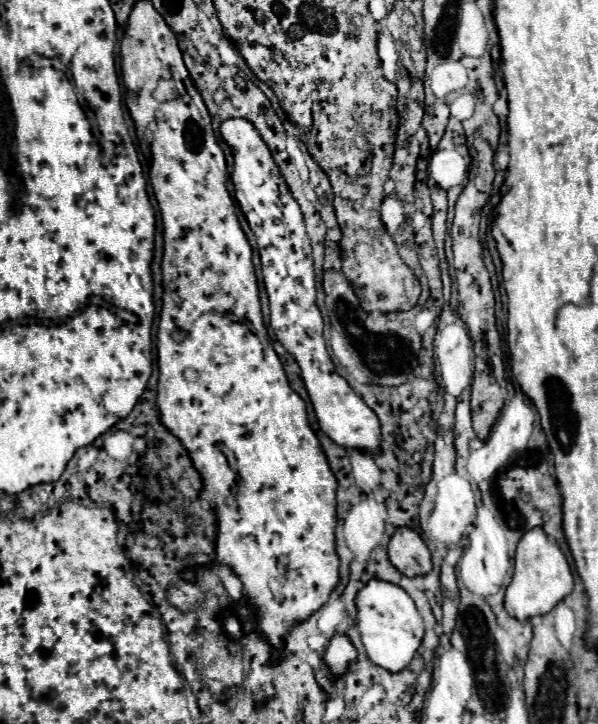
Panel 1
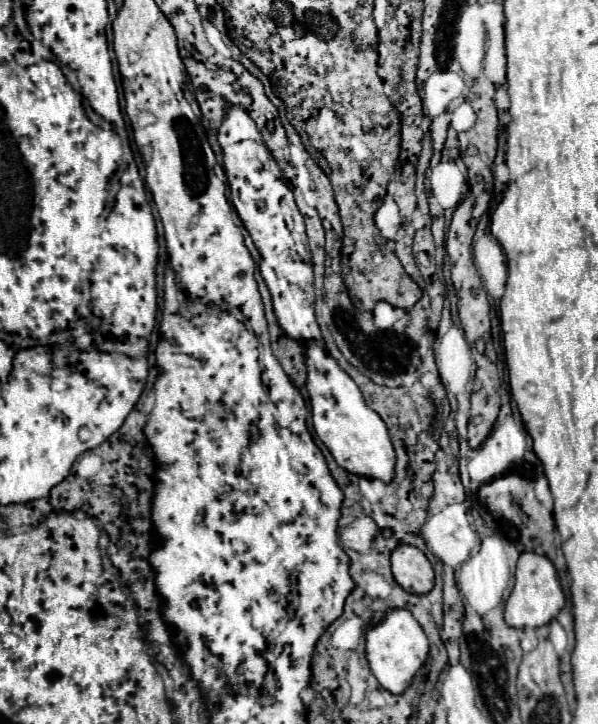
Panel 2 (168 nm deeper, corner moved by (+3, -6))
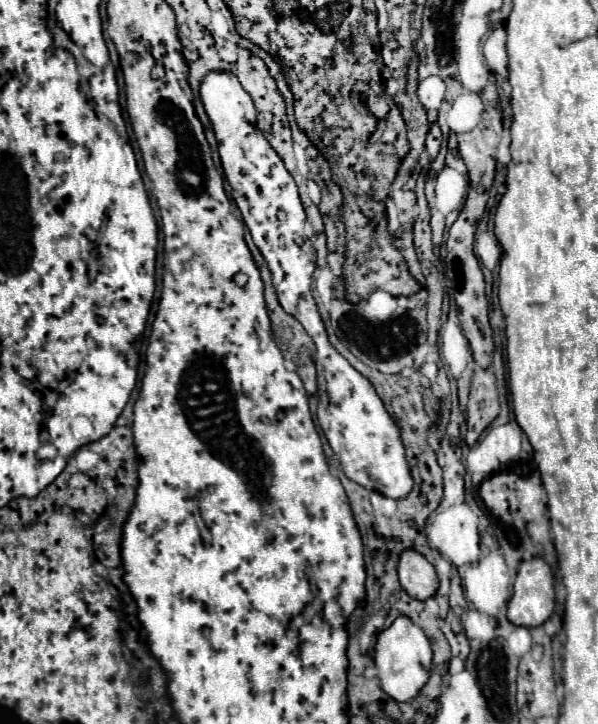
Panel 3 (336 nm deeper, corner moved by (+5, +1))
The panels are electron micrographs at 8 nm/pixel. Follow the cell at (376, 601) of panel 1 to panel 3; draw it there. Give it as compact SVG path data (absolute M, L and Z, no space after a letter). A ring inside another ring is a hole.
M399 616L377 638L377 646L375 646L377 676L381 680L381 688L385 690L385 694L389 694L397 702L409 702L421 692L421 688L429 680L431 660L433 660L433 650L427 636L409 618Z

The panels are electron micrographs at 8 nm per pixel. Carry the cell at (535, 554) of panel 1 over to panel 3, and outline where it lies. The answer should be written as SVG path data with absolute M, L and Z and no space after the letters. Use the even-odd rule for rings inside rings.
M543 558L521 562L513 596L507 606L507 618L515 626L541 626L555 608L553 574Z

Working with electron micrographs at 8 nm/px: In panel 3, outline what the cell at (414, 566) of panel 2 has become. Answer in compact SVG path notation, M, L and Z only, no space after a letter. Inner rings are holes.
M407 550L399 558L399 582L403 590L415 600L427 600L435 596L439 580L433 564L427 562L419 552Z

